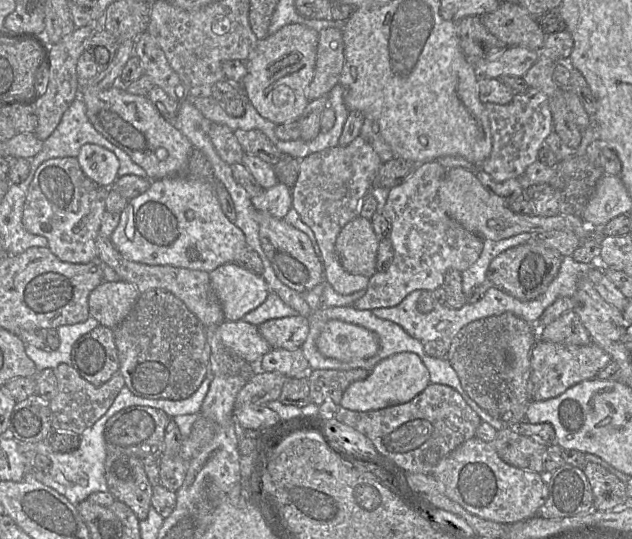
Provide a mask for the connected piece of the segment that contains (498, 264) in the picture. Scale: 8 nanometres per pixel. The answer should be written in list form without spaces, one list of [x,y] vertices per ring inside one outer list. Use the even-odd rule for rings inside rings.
[[[528,241],[496,256],[488,267],[487,280],[520,301],[531,301],[547,290],[560,269],[562,258],[557,251]]]

